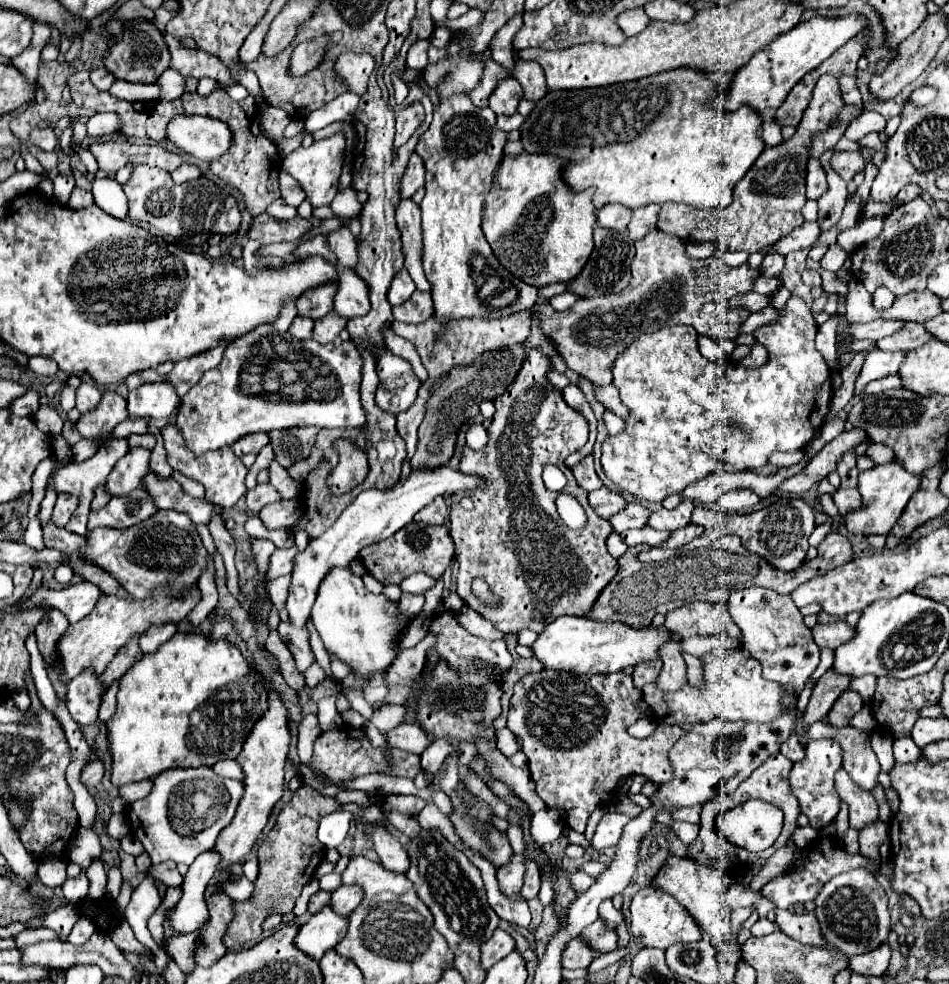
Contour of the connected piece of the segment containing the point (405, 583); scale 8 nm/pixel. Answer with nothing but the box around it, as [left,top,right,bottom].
[401,573,435,595]

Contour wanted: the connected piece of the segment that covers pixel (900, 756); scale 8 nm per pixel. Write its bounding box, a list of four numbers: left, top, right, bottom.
[893,735,922,763]

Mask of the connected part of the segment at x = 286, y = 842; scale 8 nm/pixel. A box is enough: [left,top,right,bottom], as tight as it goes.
[223,785,339,949]

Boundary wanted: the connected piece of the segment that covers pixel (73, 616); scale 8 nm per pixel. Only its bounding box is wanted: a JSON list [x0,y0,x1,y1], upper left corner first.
[17,581,101,623]

